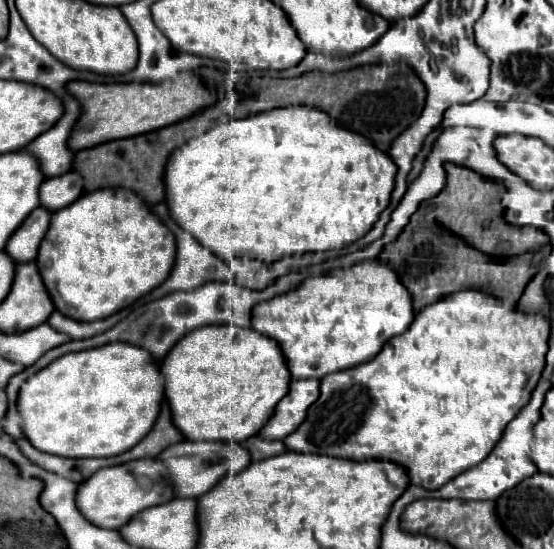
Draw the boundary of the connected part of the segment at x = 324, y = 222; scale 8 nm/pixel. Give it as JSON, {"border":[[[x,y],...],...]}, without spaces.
{"border":[[[273,109],[269,113],[259,113],[245,119],[231,119],[229,123],[223,123],[219,127],[209,129],[207,133],[189,139],[185,145],[175,149],[169,155],[167,167],[165,167],[165,199],[171,217],[177,221],[177,225],[191,233],[203,247],[207,247],[213,255],[221,259],[253,259],[261,263],[273,263],[283,257],[313,253],[313,251],[329,251],[329,249],[343,249],[349,243],[361,239],[371,227],[373,221],[377,221],[379,213],[389,205],[389,193],[393,191],[393,173],[397,173],[397,167],[393,167],[393,161],[389,161],[387,153],[381,153],[379,149],[373,149],[365,137],[357,137],[357,133],[349,133],[347,129],[337,129],[325,113],[317,113],[317,109]]]}

